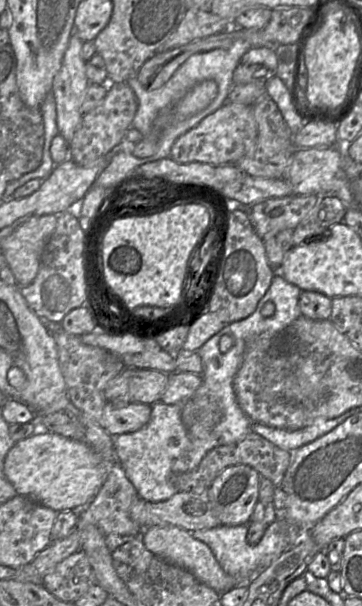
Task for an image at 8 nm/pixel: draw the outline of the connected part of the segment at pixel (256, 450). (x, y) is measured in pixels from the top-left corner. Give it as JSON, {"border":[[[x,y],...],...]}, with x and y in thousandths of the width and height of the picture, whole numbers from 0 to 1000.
{"border":[[[693,713],[663,729],[588,739],[528,777],[475,782],[472,795],[492,812],[472,822],[439,828],[381,822],[359,837],[359,853],[392,875],[420,868],[478,866],[530,878],[608,868],[610,861],[591,848],[577,822],[577,805],[591,790],[627,771],[669,766],[710,776],[721,787],[749,792],[760,804],[776,804],[785,784],[804,766],[807,749],[715,716]]]}

